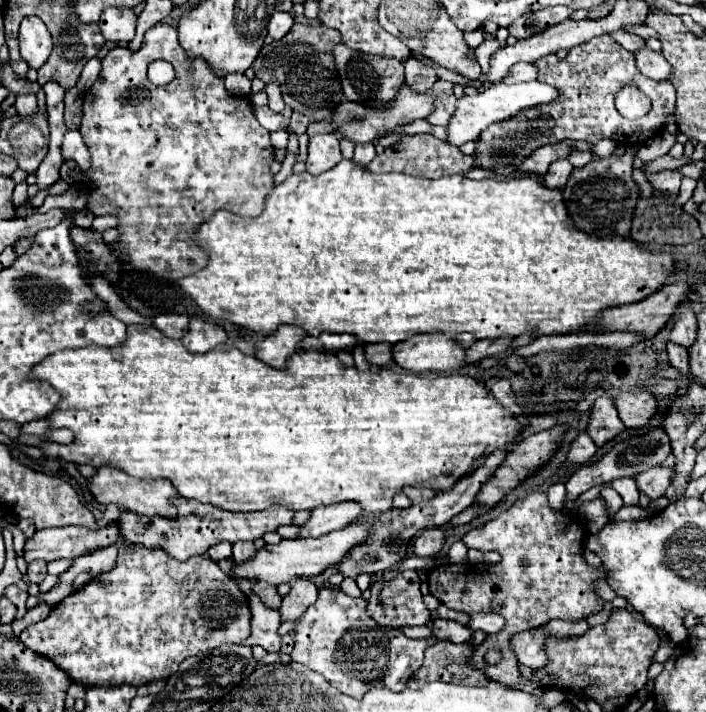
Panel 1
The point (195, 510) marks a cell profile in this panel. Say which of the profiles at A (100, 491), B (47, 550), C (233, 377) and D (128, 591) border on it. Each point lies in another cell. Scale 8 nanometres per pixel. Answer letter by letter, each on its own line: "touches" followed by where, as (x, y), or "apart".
A: touches (156, 514)
B: touches (120, 532)
C: touches (206, 503)
D: touches (163, 551)

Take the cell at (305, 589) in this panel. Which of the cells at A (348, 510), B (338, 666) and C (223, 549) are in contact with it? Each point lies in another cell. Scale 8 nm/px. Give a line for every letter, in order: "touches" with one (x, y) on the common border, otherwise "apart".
A: apart
B: touches (309, 606)
C: apart

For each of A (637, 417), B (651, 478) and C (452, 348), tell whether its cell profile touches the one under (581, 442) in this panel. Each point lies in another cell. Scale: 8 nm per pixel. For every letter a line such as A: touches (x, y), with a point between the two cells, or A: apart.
A: apart
B: apart
C: apart

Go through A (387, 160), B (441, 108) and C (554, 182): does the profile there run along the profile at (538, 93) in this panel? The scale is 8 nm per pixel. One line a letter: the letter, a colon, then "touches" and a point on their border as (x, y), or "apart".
A: touches (451, 144)
B: touches (452, 113)
C: apart

